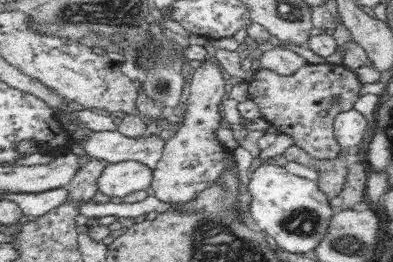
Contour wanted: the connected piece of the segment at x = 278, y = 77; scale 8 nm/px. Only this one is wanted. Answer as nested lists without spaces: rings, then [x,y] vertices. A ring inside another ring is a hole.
[[[309,64],[294,74],[280,74],[274,70],[260,68],[253,74],[249,83],[247,96],[260,107],[263,118],[271,123],[280,134],[292,135],[298,139],[297,146],[307,150],[312,156],[320,159],[334,158],[341,150],[339,142],[336,141],[333,120],[340,112],[350,110],[358,99],[358,90],[361,82],[352,70],[344,65],[338,64]],[[326,110],[327,115],[321,116],[320,112]]]

